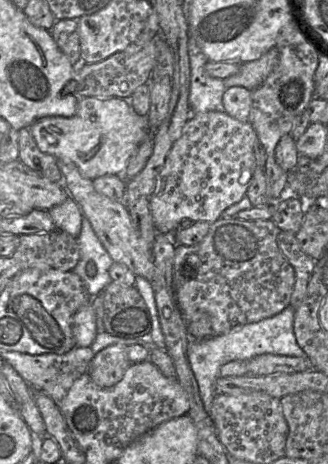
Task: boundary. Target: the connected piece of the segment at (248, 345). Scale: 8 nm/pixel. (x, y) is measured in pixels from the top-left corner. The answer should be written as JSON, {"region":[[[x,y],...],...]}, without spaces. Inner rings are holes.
{"region":[[[289,305],[280,313],[258,322],[238,325],[227,334],[202,340],[191,339],[187,347],[187,355],[197,380],[200,397],[206,412],[210,409],[217,394],[215,383],[220,377],[220,367],[232,361],[248,361],[262,354],[295,356],[305,358],[306,353],[300,348],[294,334],[295,309]]]}

